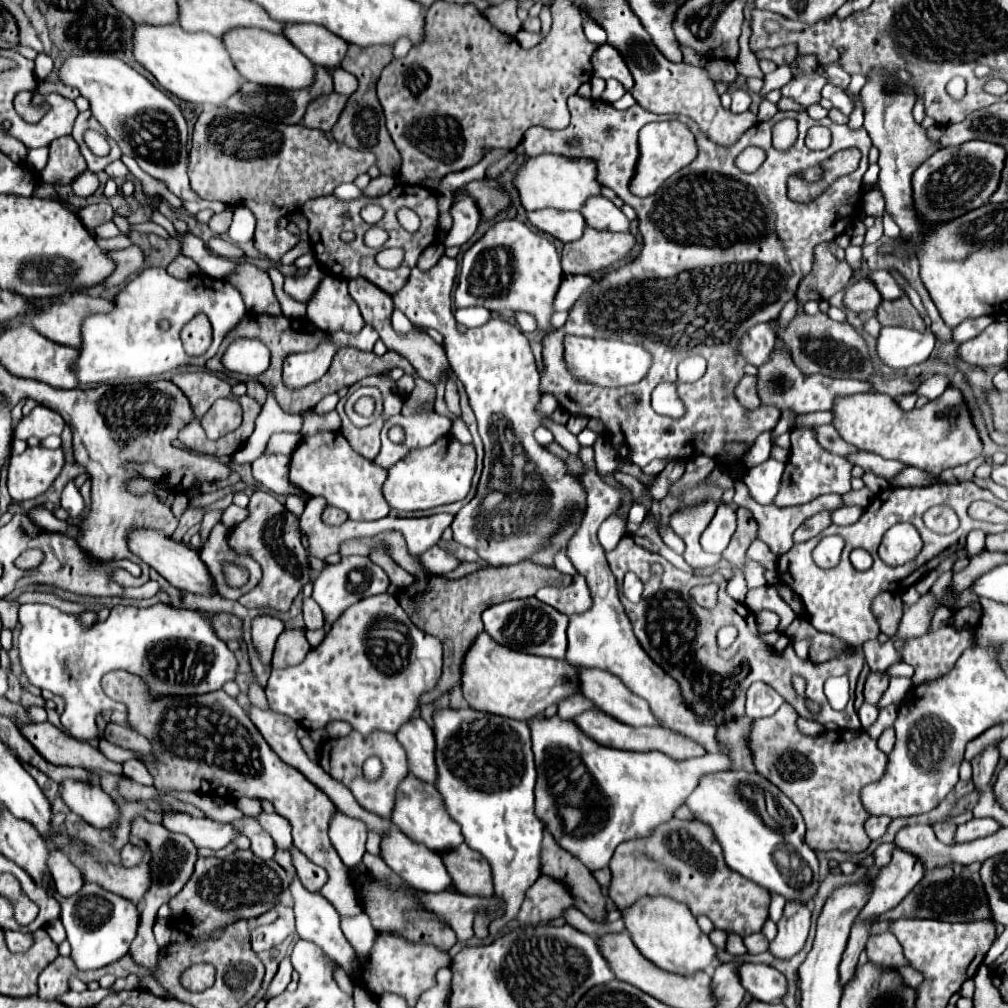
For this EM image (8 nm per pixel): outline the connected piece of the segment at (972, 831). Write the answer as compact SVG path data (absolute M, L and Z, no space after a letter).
M980 818L980 820L970 820L962 826L958 826L956 830L956 842L970 842L988 834L996 834L996 830L1000 830L1002 824L996 822L994 818Z

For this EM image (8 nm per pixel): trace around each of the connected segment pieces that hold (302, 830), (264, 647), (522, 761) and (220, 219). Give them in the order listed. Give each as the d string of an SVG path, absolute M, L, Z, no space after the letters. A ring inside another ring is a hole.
M114 670L114 674L104 678L104 684L136 684L136 686L102 686L102 688L108 696L112 696L114 700L120 700L128 706L128 716L126 716L128 728L142 734L152 744L152 750L150 750L152 760L150 762L142 754L136 754L136 756L148 768L148 772L154 778L154 786L160 792L178 790L178 792L204 794L204 784L206 784L210 794L222 796L228 802L236 802L238 798L244 798L244 796L258 798L258 800L270 800L274 804L276 812L290 820L294 846L300 852L304 852L314 864L322 866L330 874L330 882L320 890L322 896L332 902L332 906L338 910L338 914L360 914L362 912L362 906L360 906L360 902L354 894L354 888L350 886L350 878L346 874L348 868L342 864L342 860L338 858L338 852L332 848L332 844L328 840L328 820L330 820L330 814L334 812L332 800L320 788L316 788L302 772L284 764L278 758L278 754L268 746L268 742L262 738L262 734L258 734L258 730L250 722L244 708L240 708L232 696L228 696L224 690L216 690L216 692L198 694L198 696L152 698L152 696L148 696L146 682L142 678L140 680L132 678L132 674L124 672L124 670ZM124 674L128 674L130 678L126 680Z
M264 614L264 616L256 616L252 620L252 644L254 644L256 654L260 656L260 662L266 668L270 666L272 650L274 650L276 638L280 636L282 630L284 630L284 622L276 616Z
M436 708L432 720L436 738L434 754L438 770L436 790L440 792L450 818L460 824L464 844L480 852L490 864L494 892L506 902L504 912L508 916L502 918L502 922L506 924L518 916L526 890L540 878L540 844L544 826L534 814L536 768L534 768L534 754L530 748L530 728L522 720L494 716L478 712L474 708Z
M226 206L226 210L224 210L224 212L214 214L214 216L210 218L208 226L210 226L210 230L212 230L216 236L224 236L224 234L228 232L230 222L232 222L232 212L234 212L234 208Z

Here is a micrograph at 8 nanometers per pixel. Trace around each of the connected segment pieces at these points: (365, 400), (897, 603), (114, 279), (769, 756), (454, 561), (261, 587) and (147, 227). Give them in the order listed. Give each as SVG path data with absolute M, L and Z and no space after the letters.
M361 397L355 404L354 410L361 416L369 417L374 412L375 401L372 397Z
M882 592L876 596L876 600L872 602L872 614L878 620L880 630L888 636L894 638L902 620L902 600L898 594L890 594L890 592Z
M130 246L130 248L124 248L124 250L114 250L108 256L116 264L116 268L110 274L110 278L106 278L100 284L102 288L112 288L112 286L118 286L118 284L126 282L128 276L132 276L136 270L140 270L142 262L144 262L144 254L138 246Z
M784 702L772 716L760 718L754 722L752 734L750 734L750 748L754 752L754 766L756 770L768 778L774 786L778 786L802 812L806 822L806 844L812 850L840 850L840 852L864 852L870 846L870 838L864 832L864 822L868 818L862 802L860 802L860 790L862 786L874 782L880 778L886 770L886 754L876 746L876 740L872 740L864 730L850 732L850 730L836 730L836 732L824 732L820 736L808 738L802 736L796 728L796 710Z
M432 546L430 550L426 550L420 558L424 562L424 568L428 572L434 572L434 574L450 572L450 570L454 570L454 568L458 568L462 564L462 560L458 560L454 554L448 554L438 546Z
M252 494L248 510L250 516L232 530L230 546L236 552L248 552L260 564L262 580L254 590L238 598L238 602L246 608L288 610L302 586L310 582L308 552L300 542L298 520L276 500L274 494Z
M146 221L145 223L130 226L131 232L139 231L141 233L154 233L164 239L169 238L167 231L161 226L153 223L152 221Z

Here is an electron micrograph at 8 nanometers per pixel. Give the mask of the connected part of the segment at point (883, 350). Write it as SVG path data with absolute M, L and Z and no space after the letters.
M884 326L880 328L876 342L876 356L882 364L890 368L910 368L928 360L934 350L934 334L930 330L916 332L902 326Z

